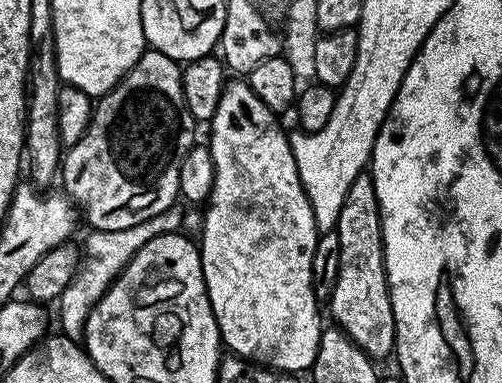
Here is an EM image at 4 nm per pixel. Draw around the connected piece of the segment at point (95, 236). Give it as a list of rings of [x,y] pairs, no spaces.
[[[181,202],[171,204],[161,214],[146,219],[126,230],[89,232],[85,244],[81,246],[80,267],[69,286],[65,288],[59,299],[61,306],[62,333],[71,339],[80,339],[83,335],[84,322],[87,321],[93,306],[99,303],[101,297],[108,291],[112,281],[123,272],[125,266],[132,260],[145,243],[166,233],[179,232],[182,229],[186,205]]]

